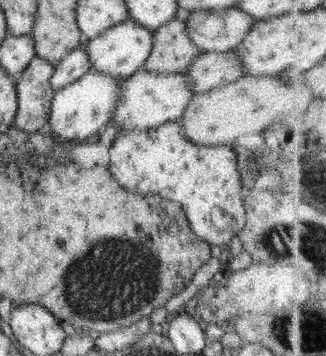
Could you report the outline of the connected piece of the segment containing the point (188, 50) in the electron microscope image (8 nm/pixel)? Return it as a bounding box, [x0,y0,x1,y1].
[142,18,199,73]

